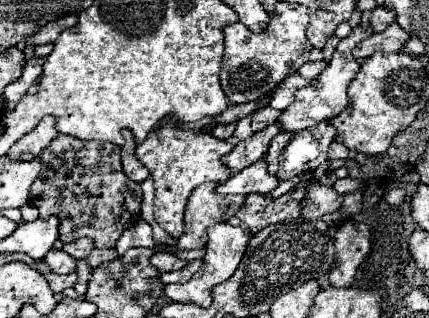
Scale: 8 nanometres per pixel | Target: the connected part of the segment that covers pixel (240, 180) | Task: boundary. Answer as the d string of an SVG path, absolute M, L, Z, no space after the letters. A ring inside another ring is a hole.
M257 160L249 168L243 168L235 176L231 176L225 184L219 184L217 192L219 194L251 194L251 192L269 194L279 186L279 182L281 180L277 176L271 176L267 172L265 160Z

